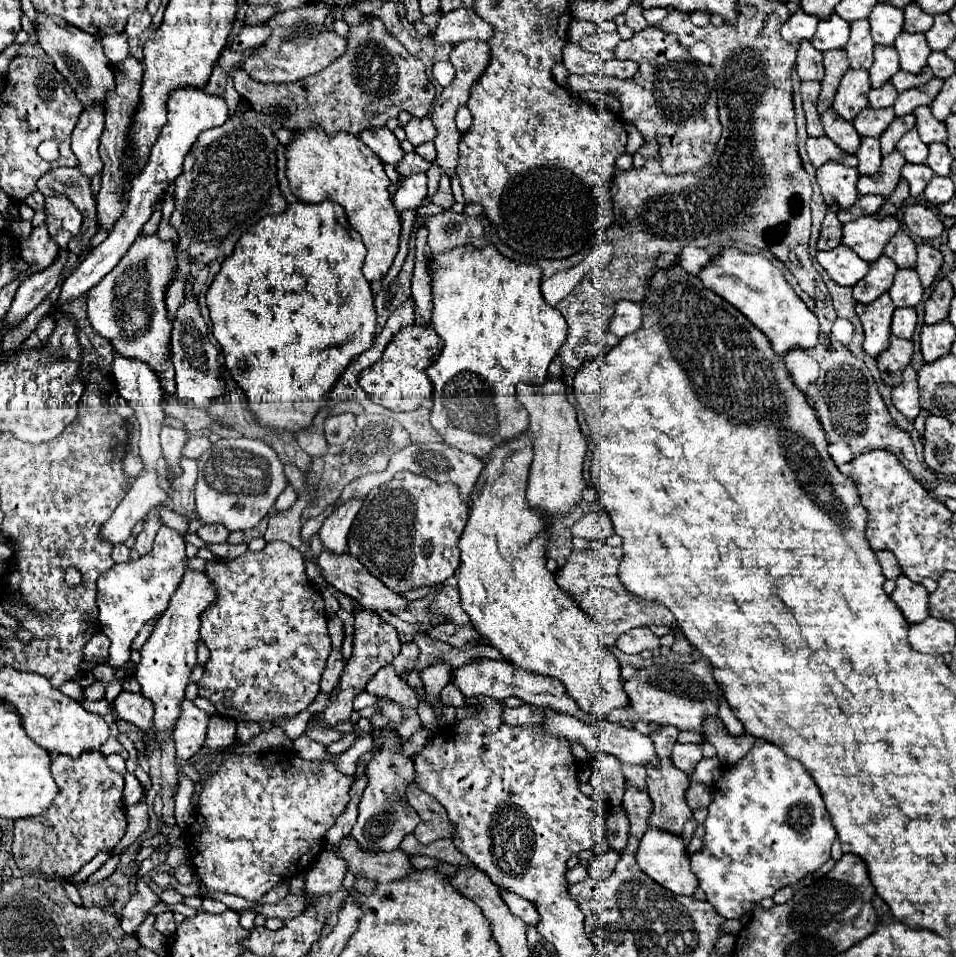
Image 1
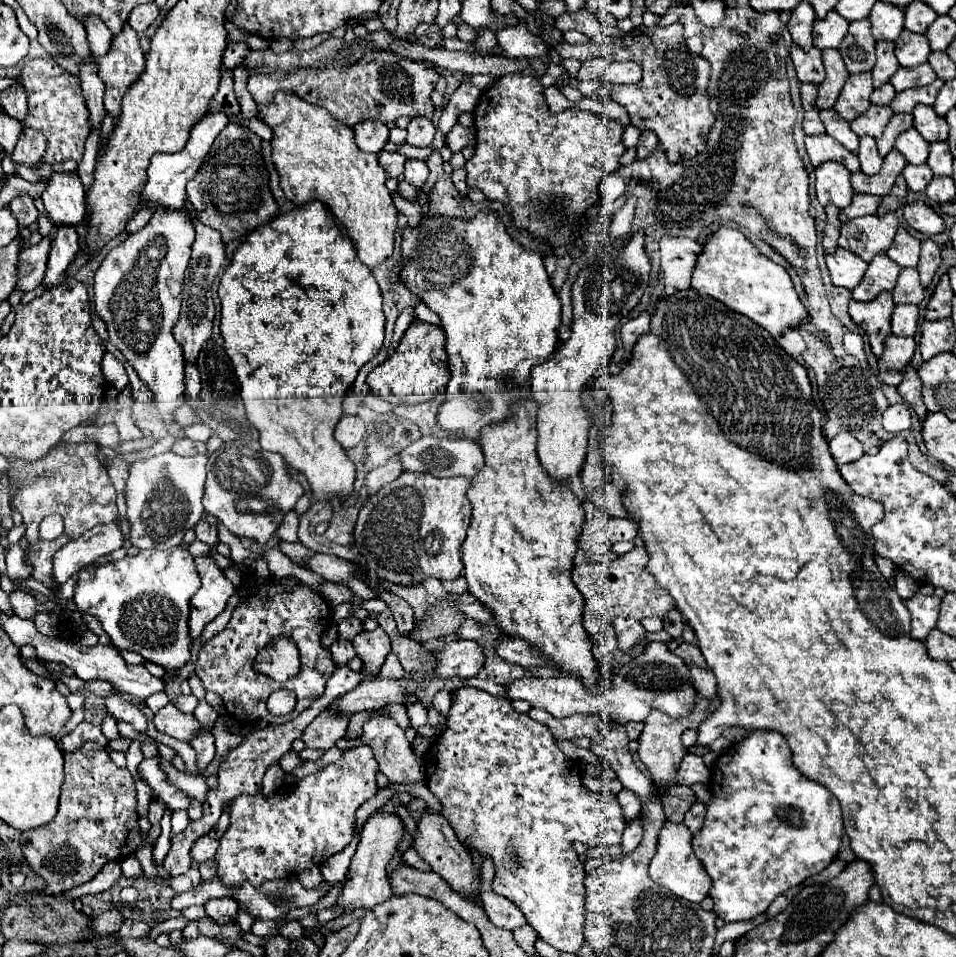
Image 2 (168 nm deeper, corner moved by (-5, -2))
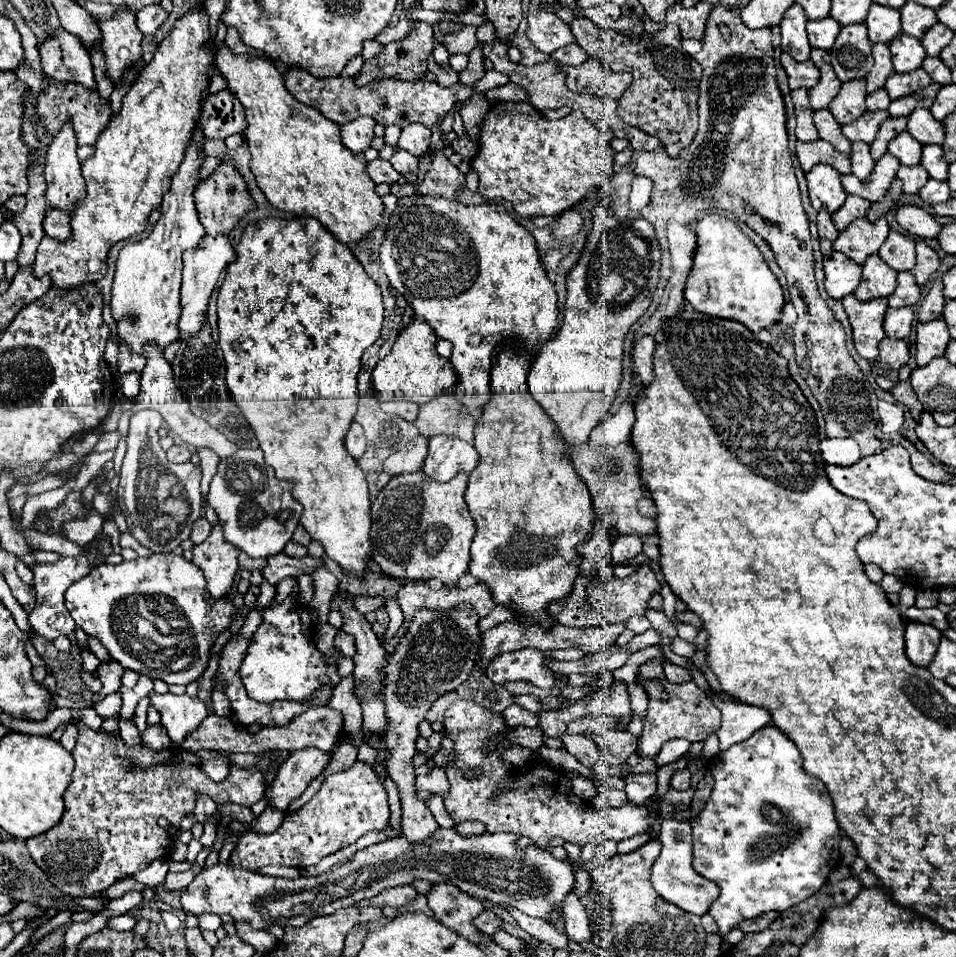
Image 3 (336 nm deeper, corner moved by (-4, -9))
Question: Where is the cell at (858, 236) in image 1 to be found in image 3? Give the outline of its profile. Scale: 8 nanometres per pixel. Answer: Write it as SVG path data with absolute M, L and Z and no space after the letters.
M880 217L876 223L870 223L868 219L856 219L840 233L834 249L848 255L858 265L864 265L864 261L878 253L878 249L884 245L888 231L890 227L884 217Z

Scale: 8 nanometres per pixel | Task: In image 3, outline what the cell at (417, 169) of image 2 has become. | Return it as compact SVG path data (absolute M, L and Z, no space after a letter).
M402 149L390 159L390 163L394 165L394 169L396 169L400 175L418 173L418 157L414 157L414 155L410 155L410 153L404 153Z

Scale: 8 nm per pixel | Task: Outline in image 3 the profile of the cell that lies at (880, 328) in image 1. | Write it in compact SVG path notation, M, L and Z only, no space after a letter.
M848 295L842 299L842 303L854 331L856 351L864 359L874 361L878 357L878 343L886 337L882 325L884 325L888 301L886 299L858 301L854 295Z

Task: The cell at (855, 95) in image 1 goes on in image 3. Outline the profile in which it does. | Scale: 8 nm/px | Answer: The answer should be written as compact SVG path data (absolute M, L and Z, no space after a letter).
M852 79L848 83L842 83L840 93L830 103L830 113L836 117L840 125L856 121L866 111L866 81L864 79Z

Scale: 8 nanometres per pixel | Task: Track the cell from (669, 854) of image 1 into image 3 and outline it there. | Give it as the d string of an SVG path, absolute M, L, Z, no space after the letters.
M664 819L662 829L660 829L660 843L662 843L662 853L652 867L652 885L656 893L664 897L668 903L674 903L688 913L704 915L710 909L712 901L718 897L718 885L698 875L692 867L692 827L690 823Z

